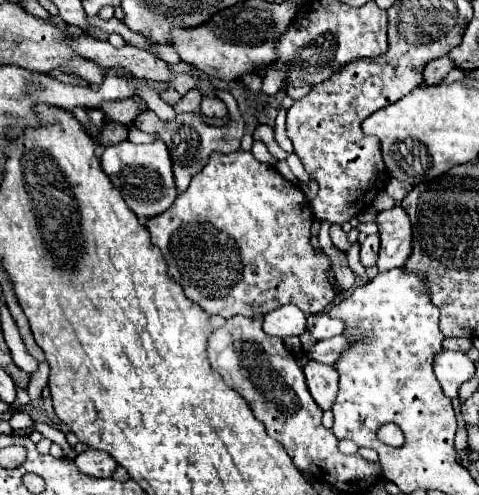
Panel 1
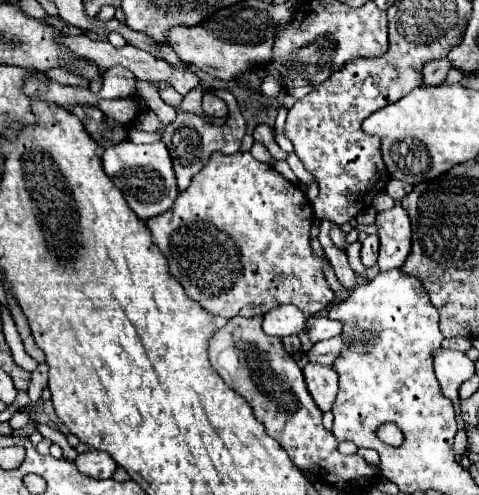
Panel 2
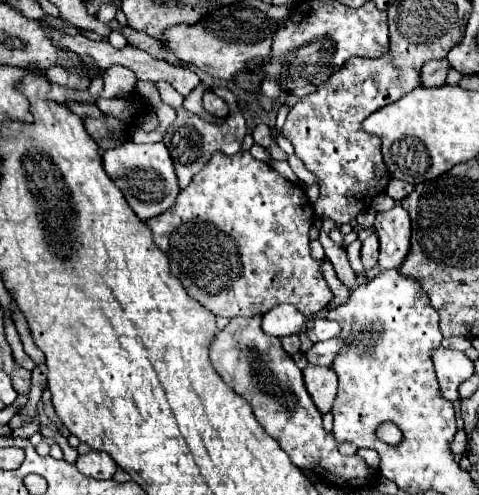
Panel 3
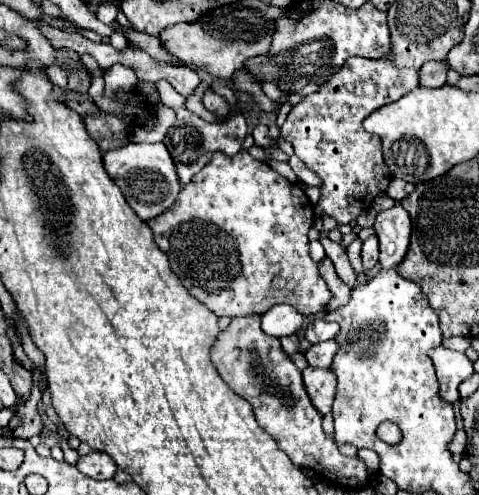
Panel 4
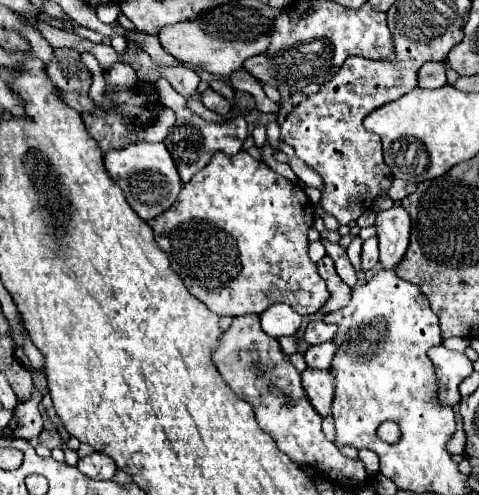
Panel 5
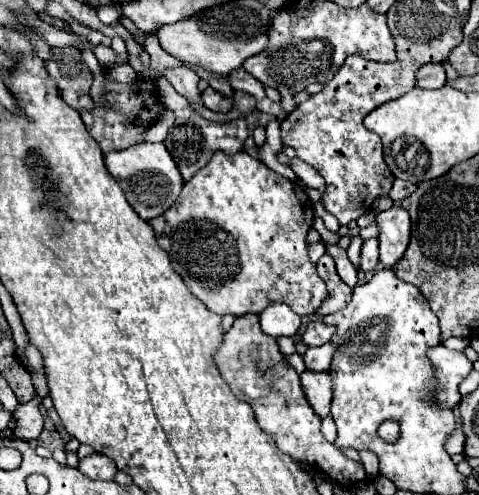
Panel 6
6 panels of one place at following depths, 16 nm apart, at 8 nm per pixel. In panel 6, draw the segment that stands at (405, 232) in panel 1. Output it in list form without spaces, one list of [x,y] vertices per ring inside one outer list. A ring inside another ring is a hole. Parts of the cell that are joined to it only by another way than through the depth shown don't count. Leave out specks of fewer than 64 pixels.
[[[390,208],[376,216],[380,228],[380,262],[390,268],[408,248],[410,216],[404,208]]]

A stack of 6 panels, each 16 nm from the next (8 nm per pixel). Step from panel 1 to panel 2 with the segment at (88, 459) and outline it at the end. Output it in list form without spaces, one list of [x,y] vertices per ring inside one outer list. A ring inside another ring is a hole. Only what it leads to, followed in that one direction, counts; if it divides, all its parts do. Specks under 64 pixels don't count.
[[[90,450],[86,454],[80,454],[76,458],[76,466],[82,474],[90,476],[90,478],[112,478],[112,474],[116,472],[116,462],[100,452],[100,450]]]

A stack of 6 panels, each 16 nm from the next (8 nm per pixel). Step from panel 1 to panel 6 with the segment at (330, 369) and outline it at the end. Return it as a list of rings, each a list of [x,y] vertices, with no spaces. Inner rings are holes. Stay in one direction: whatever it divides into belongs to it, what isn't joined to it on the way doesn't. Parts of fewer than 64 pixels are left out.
[[[306,370],[300,374],[300,384],[316,416],[326,418],[330,414],[330,402],[332,402],[332,380],[328,380],[328,372]]]

